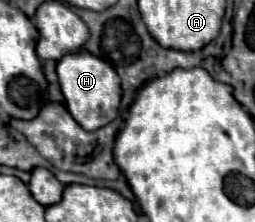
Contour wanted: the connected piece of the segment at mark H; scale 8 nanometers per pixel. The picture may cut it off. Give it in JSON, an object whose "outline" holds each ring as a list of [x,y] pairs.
{"outline":[[[83,50],[79,54],[67,54],[65,58],[61,58],[57,64],[57,74],[65,104],[73,118],[77,118],[81,126],[85,126],[85,130],[97,130],[117,116],[121,102],[121,84],[117,72],[113,70],[113,66],[109,66],[109,62]]]}

